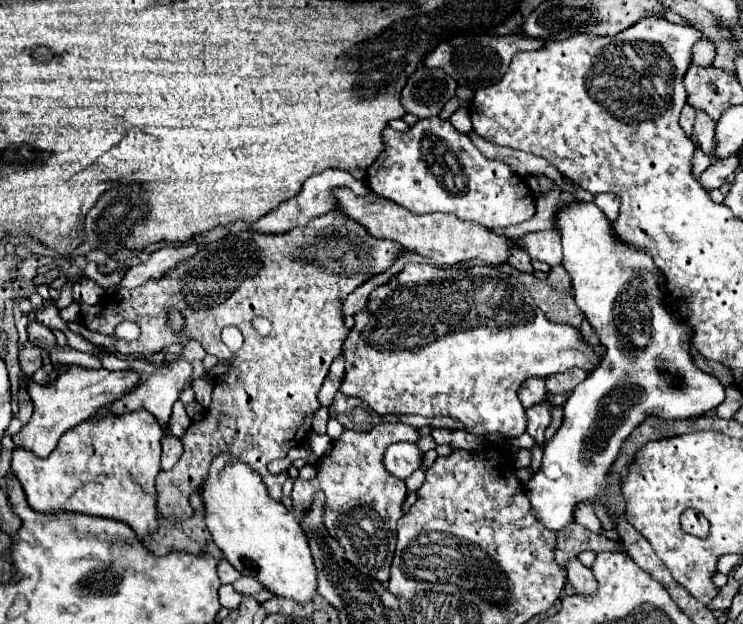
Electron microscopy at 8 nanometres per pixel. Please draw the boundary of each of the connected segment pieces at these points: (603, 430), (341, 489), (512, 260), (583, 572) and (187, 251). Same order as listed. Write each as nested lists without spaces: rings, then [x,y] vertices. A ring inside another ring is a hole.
[[[574,203],[560,209],[556,213],[556,227],[562,235],[562,267],[570,275],[574,301],[584,319],[596,331],[600,345],[604,347],[600,365],[588,373],[588,377],[570,393],[568,401],[564,403],[562,427],[544,445],[542,465],[526,485],[526,495],[532,503],[532,511],[536,513],[536,517],[540,517],[540,521],[544,521],[544,527],[558,533],[574,521],[574,511],[580,503],[592,505],[594,501],[604,497],[608,487],[608,473],[620,453],[622,443],[646,417],[700,417],[724,401],[724,387],[714,375],[708,375],[696,367],[690,353],[694,331],[684,319],[680,319],[666,307],[666,285],[660,269],[654,265],[648,253],[632,249],[632,245],[622,241],[616,235],[612,221],[608,221],[594,203]],[[662,371],[668,371],[674,381],[664,379]]]
[[[380,423],[368,433],[346,431],[332,445],[332,451],[316,463],[316,475],[310,481],[296,479],[290,495],[296,511],[308,511],[312,501],[312,481],[318,481],[318,489],[326,495],[326,527],[346,549],[350,563],[382,583],[390,577],[390,563],[396,547],[396,523],[402,517],[400,507],[406,499],[406,485],[404,481],[384,473],[384,469],[380,469],[380,459],[390,443],[418,439],[418,429],[404,423]]]
[[[512,245],[512,247],[510,247],[508,263],[510,263],[512,267],[516,267],[518,271],[528,271],[528,273],[534,271],[532,265],[530,265],[530,257],[528,257],[528,253],[526,253],[520,245]]]
[[[572,559],[568,565],[568,581],[576,589],[576,593],[582,593],[582,595],[596,593],[596,579],[592,571],[586,569],[578,559]]]
[[[180,245],[180,247],[164,247],[150,255],[146,263],[130,267],[122,279],[122,287],[140,287],[148,281],[156,281],[164,277],[170,269],[174,269],[182,259],[194,257],[202,245]]]

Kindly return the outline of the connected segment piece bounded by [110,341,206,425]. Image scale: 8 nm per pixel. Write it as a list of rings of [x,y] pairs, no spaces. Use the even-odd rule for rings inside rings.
[[[186,341],[184,343],[184,353],[180,355],[178,361],[170,363],[170,367],[150,375],[140,387],[136,387],[132,393],[124,395],[122,399],[116,399],[112,405],[110,405],[110,413],[112,415],[124,415],[124,413],[132,413],[132,411],[148,411],[150,415],[154,415],[154,419],[158,421],[158,425],[166,425],[168,419],[170,419],[170,411],[172,411],[172,405],[178,401],[178,393],[186,387],[190,387],[190,383],[196,379],[196,377],[202,377],[206,375],[204,367],[202,367],[202,359],[204,359],[206,351],[196,343],[196,341]]]

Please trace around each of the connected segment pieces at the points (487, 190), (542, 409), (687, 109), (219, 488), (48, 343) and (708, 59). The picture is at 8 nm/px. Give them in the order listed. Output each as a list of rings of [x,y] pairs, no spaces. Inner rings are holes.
[[[440,117],[420,119],[404,133],[394,129],[384,129],[382,139],[384,139],[384,151],[374,161],[374,165],[366,171],[366,183],[376,195],[406,207],[414,215],[450,213],[460,217],[462,221],[472,221],[488,229],[494,229],[494,227],[508,227],[508,225],[522,223],[536,213],[532,191],[526,187],[524,179],[512,173],[506,163],[484,157],[474,147],[470,137],[456,131],[452,123],[446,119]]]
[[[546,399],[530,409],[526,409],[526,417],[528,417],[528,427],[526,427],[526,433],[534,437],[536,443],[542,443],[544,441],[544,429],[550,425],[552,421],[552,409],[554,405]]]
[[[684,105],[682,115],[680,115],[680,127],[684,129],[684,133],[686,133],[686,135],[690,135],[690,133],[692,133],[694,121],[696,121],[696,111],[694,111],[690,105]]]
[[[220,455],[220,457],[214,459],[208,475],[210,477],[206,477],[204,491],[202,491],[204,507],[206,507],[206,525],[212,533],[214,543],[224,553],[224,557],[242,575],[250,575],[256,581],[260,581],[260,585],[264,589],[268,589],[272,595],[294,599],[300,605],[310,603],[316,597],[318,579],[316,579],[316,567],[314,567],[314,561],[312,561],[308,539],[298,525],[296,513],[288,511],[280,501],[270,499],[260,475],[256,475],[254,469],[250,469],[248,465],[244,465],[240,461],[232,463],[228,459],[222,459],[222,455]]]
[[[38,321],[28,323],[28,339],[30,339],[34,345],[46,349],[46,351],[52,349],[52,345],[56,345],[56,339],[54,339],[52,331],[50,331],[46,325],[38,323]]]
[[[702,37],[702,39],[696,43],[696,49],[692,49],[692,55],[694,55],[694,63],[696,63],[696,65],[712,65],[714,45]]]

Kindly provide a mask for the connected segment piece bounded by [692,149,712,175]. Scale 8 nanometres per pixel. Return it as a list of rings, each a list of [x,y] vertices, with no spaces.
[[[696,149],[696,157],[694,157],[694,165],[692,165],[694,175],[704,173],[710,163],[712,163],[712,159],[710,159],[710,157],[704,157],[704,153],[700,153],[700,149]]]

